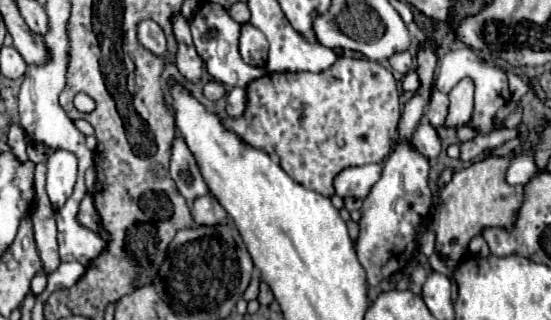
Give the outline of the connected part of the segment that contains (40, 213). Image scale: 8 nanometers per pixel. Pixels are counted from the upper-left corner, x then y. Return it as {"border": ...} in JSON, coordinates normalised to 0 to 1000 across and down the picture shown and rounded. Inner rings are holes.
{"border":[[[73,506],[65,513],[65,544],[62,544],[62,588],[65,588],[65,663],[58,669],[62,688],[62,744],[69,769],[69,794],[80,819],[80,844],[91,856],[105,838],[109,800],[105,800],[105,763],[102,763],[102,694],[98,694],[98,656],[91,644],[91,625],[80,594],[80,563],[83,563],[83,513]]]}

